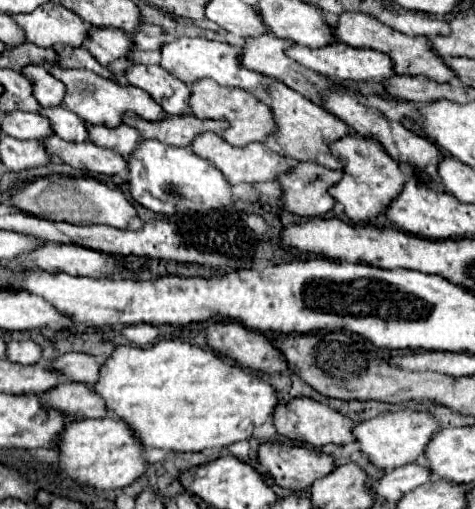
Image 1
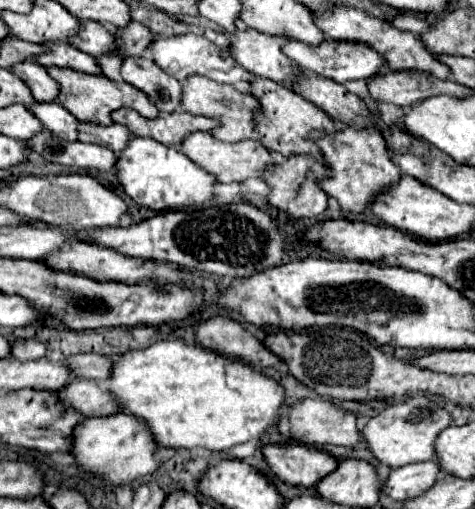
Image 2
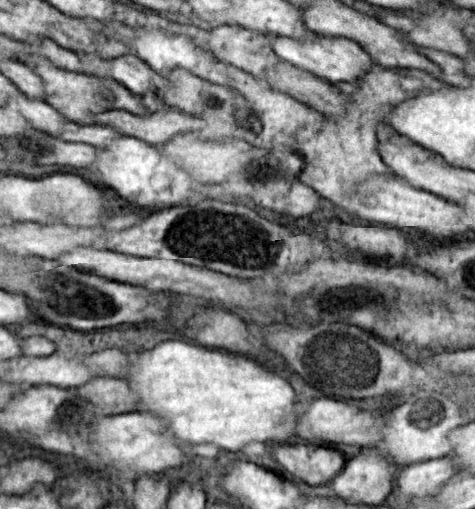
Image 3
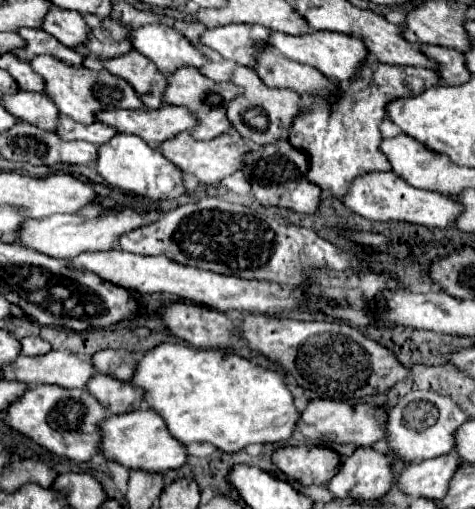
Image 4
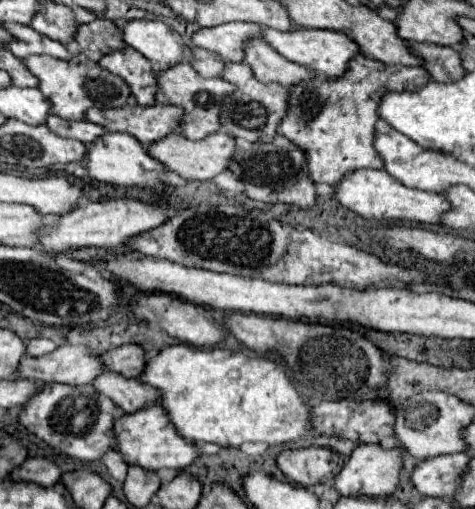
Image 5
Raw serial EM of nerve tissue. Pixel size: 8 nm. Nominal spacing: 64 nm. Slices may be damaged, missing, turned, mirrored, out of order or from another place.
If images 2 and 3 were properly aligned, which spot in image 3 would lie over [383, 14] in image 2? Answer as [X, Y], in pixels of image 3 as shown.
[377, 15]

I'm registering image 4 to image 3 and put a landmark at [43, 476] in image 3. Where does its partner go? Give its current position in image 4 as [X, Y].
[37, 477]

